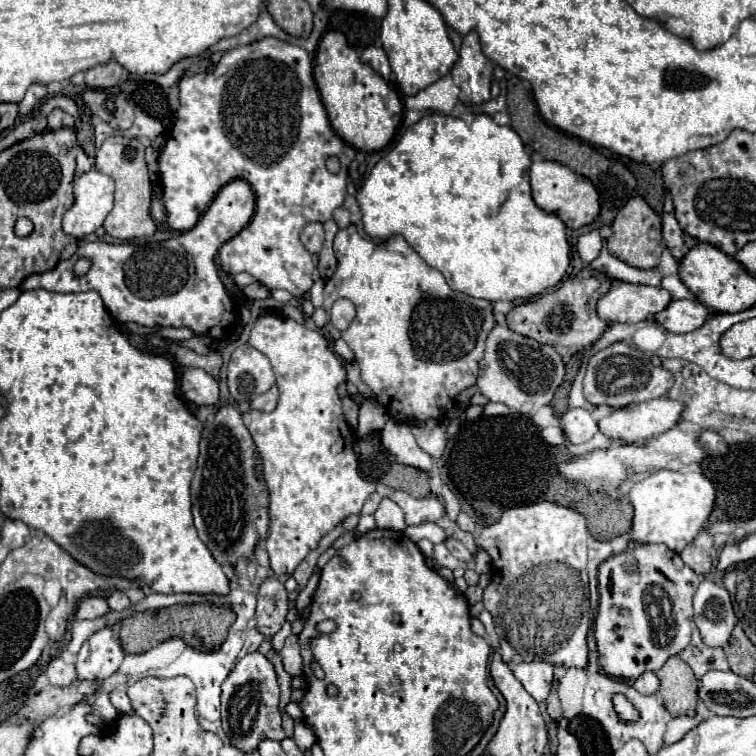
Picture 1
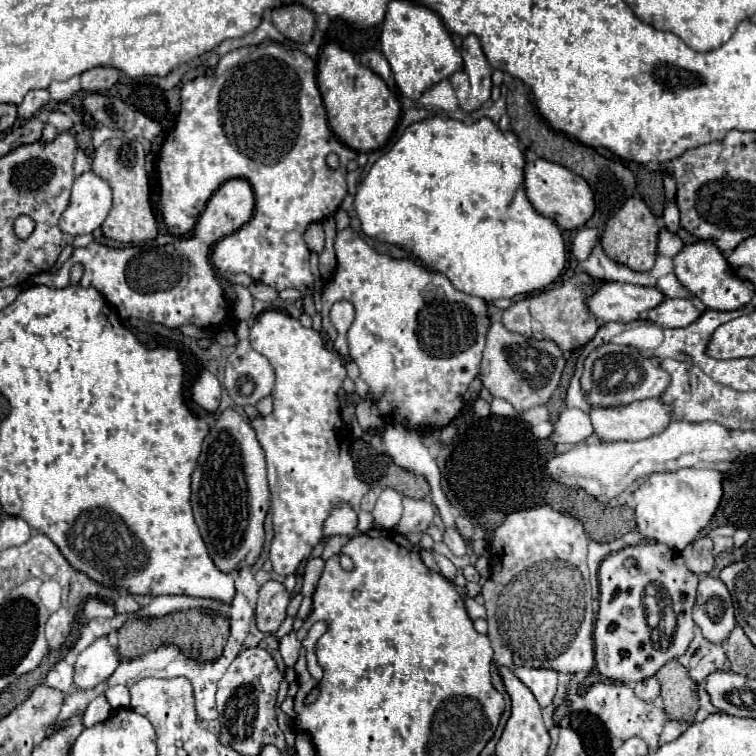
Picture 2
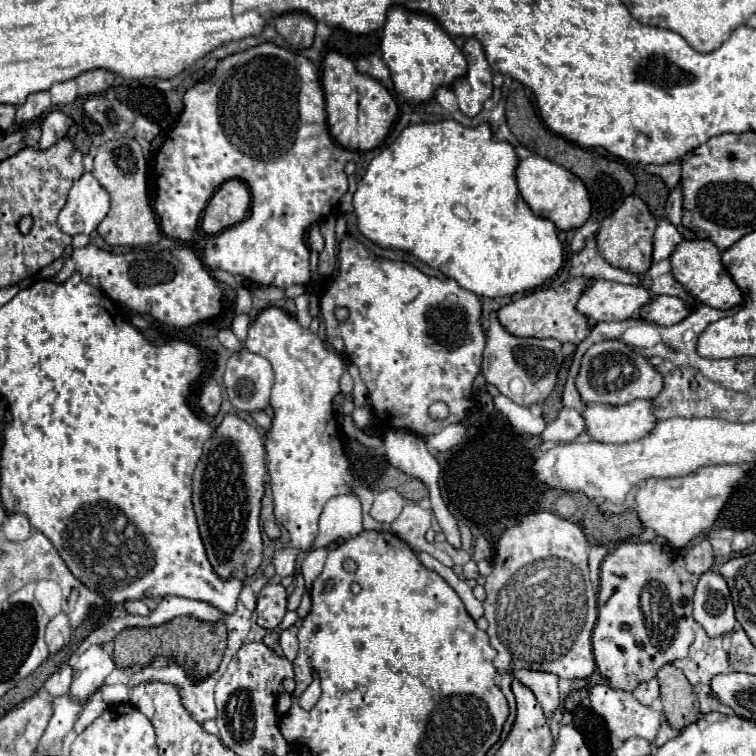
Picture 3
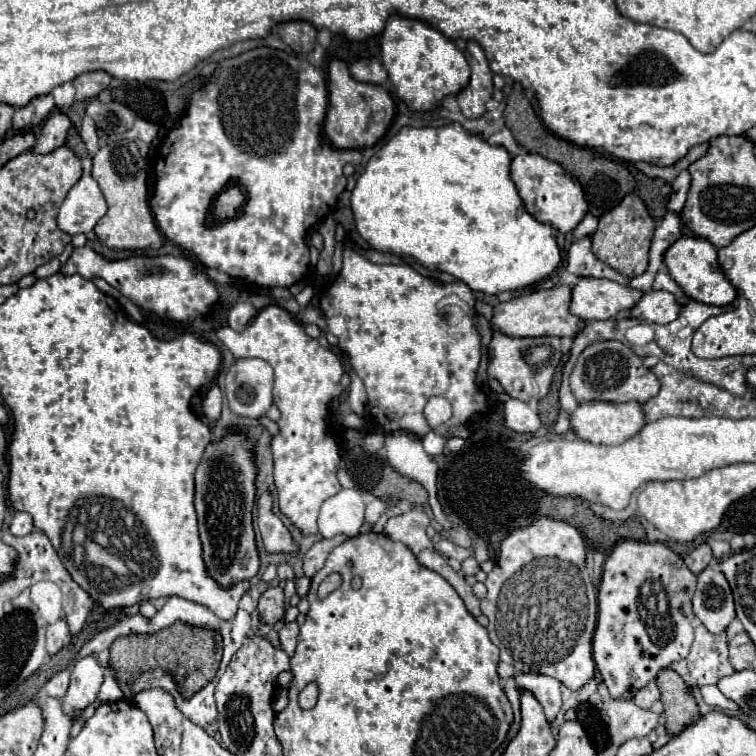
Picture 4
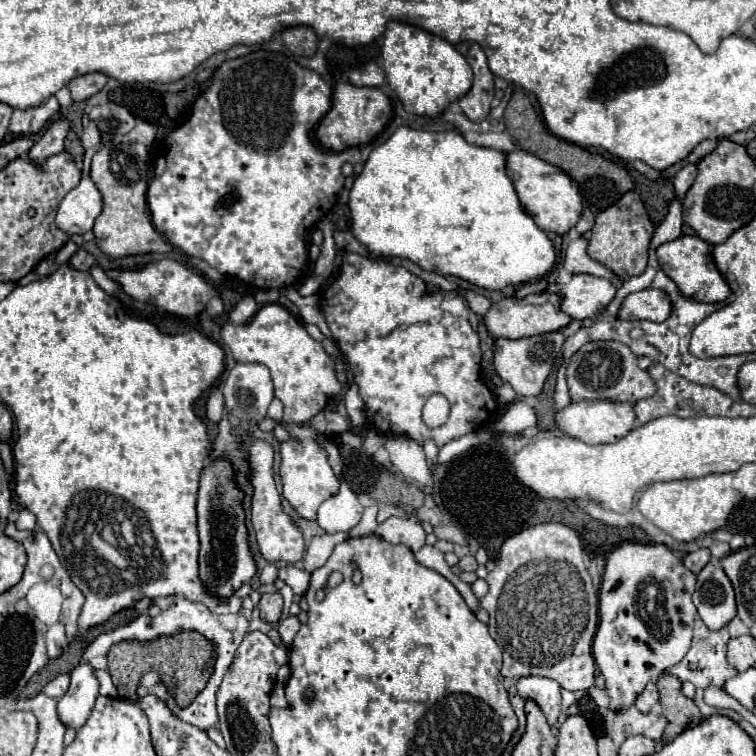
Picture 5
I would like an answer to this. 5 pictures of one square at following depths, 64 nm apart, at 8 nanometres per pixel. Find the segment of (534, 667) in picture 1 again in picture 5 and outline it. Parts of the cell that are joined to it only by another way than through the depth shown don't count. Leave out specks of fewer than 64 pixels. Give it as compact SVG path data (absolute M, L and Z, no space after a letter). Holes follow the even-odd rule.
M526 676L518 680L516 688L520 698L534 700L540 706L550 726L556 724L560 716L560 686L554 680L540 676Z

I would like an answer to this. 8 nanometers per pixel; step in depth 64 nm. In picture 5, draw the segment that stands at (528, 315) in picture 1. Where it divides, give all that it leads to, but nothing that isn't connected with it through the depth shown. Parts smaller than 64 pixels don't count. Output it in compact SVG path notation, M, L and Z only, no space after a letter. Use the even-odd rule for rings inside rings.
M530 294L526 298L504 298L500 302L494 302L490 310L484 316L484 324L490 332L490 336L496 338L508 338L508 340L518 340L518 338L528 338L544 332L554 332L564 328L572 318L560 310L560 296L556 294Z

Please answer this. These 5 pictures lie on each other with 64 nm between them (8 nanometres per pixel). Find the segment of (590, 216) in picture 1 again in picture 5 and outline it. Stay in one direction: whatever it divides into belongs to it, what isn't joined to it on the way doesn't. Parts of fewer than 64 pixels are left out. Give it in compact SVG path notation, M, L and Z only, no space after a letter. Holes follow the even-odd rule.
M514 150L506 154L506 172L516 188L520 204L532 216L540 230L566 234L578 222L584 206L576 182L566 172L524 150Z

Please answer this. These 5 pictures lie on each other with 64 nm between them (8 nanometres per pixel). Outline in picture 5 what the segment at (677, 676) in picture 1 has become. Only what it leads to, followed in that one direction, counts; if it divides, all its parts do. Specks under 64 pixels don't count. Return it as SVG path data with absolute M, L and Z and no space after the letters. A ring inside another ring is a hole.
M662 674L658 680L660 704L664 708L664 718L668 720L664 736L662 736L664 744L672 742L680 732L700 724L700 720L702 720L698 706L694 704L694 700L686 698L680 692L680 686L682 686L682 682L672 674Z

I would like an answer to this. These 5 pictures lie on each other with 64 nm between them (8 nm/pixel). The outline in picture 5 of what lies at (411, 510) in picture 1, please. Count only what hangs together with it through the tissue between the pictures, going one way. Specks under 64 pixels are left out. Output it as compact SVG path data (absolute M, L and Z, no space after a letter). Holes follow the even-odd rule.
M390 516L382 524L378 524L374 534L390 544L404 544L412 552L418 552L418 548L424 546L426 538L426 532L422 530L422 524L416 518L400 518L400 516Z

